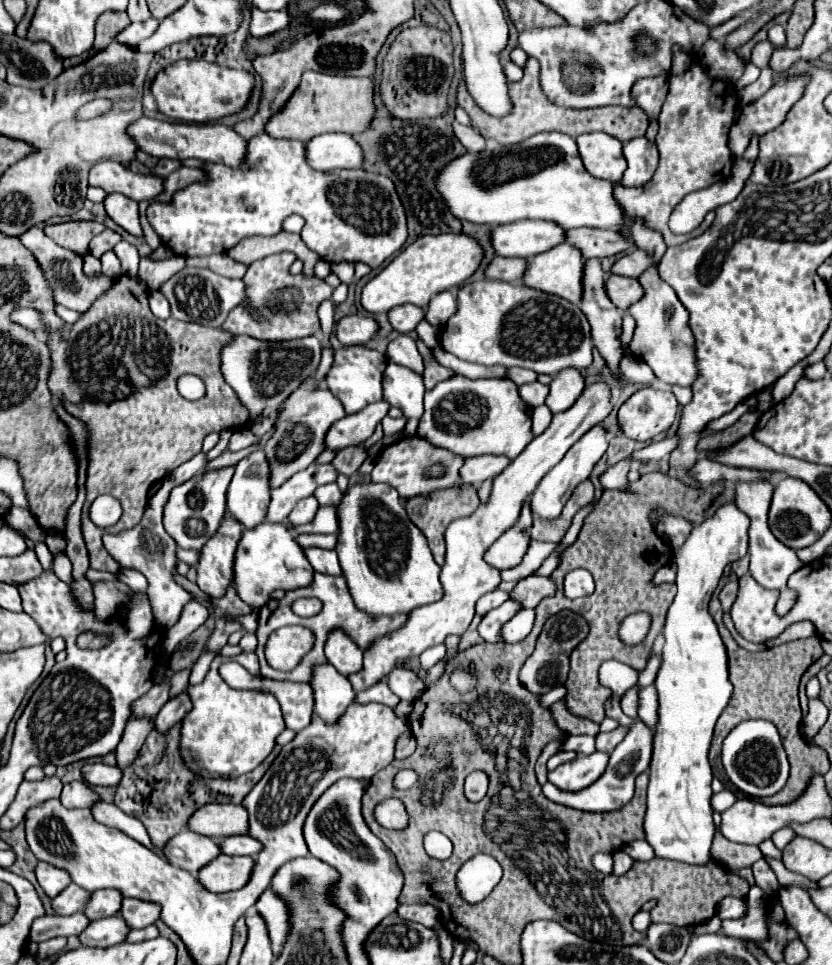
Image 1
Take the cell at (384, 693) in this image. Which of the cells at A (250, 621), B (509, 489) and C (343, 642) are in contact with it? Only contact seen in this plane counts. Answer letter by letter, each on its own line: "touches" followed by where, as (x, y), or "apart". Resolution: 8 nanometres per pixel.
A: apart
B: touches (371, 684)
C: apart

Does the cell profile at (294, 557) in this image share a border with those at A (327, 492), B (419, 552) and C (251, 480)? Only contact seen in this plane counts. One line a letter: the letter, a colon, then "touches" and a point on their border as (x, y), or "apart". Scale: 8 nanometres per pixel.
A: touches (326, 505)
B: touches (337, 519)
C: touches (253, 527)

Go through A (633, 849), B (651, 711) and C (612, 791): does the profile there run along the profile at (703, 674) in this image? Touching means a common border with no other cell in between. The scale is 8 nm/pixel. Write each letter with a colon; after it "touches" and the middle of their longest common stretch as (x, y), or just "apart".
A: touches (650, 846)
B: touches (658, 704)
C: touches (652, 750)

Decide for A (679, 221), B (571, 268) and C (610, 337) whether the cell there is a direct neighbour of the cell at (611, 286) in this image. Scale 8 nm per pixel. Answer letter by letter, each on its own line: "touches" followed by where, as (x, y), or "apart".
A: apart
B: apart
C: touches (608, 297)

